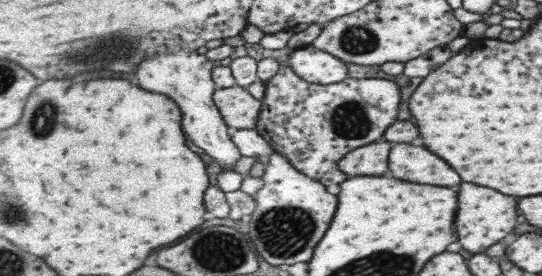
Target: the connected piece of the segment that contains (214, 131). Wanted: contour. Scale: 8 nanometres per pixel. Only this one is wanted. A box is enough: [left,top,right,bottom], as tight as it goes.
[136,50,242,172]

